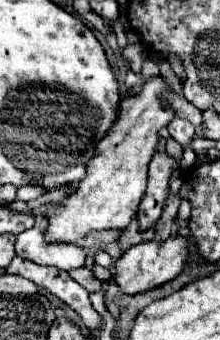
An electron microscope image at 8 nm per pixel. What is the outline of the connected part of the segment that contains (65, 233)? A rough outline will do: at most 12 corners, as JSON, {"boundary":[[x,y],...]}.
{"boundary":[[163,77],[121,101],[47,243],[127,229],[175,113]]}

